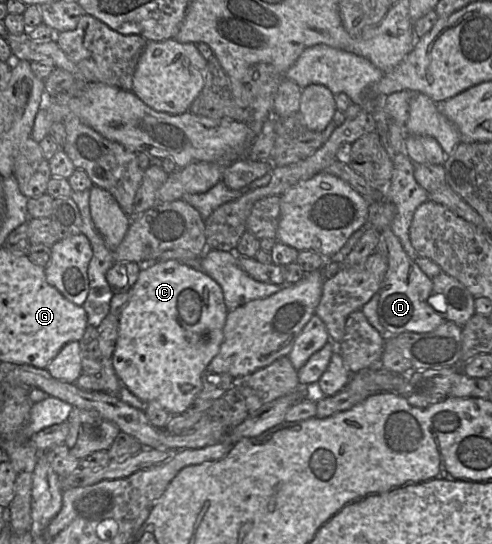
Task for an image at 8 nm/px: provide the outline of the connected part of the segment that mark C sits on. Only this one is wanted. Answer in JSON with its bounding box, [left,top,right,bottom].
[111,260,228,415]

